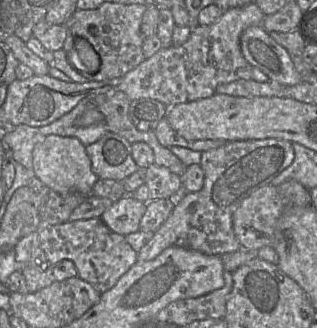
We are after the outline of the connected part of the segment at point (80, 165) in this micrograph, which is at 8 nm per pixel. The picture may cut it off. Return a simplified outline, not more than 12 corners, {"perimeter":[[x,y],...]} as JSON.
{"perimeter":[[76,138],[33,150],[36,178],[60,195],[91,195],[99,178]]}

